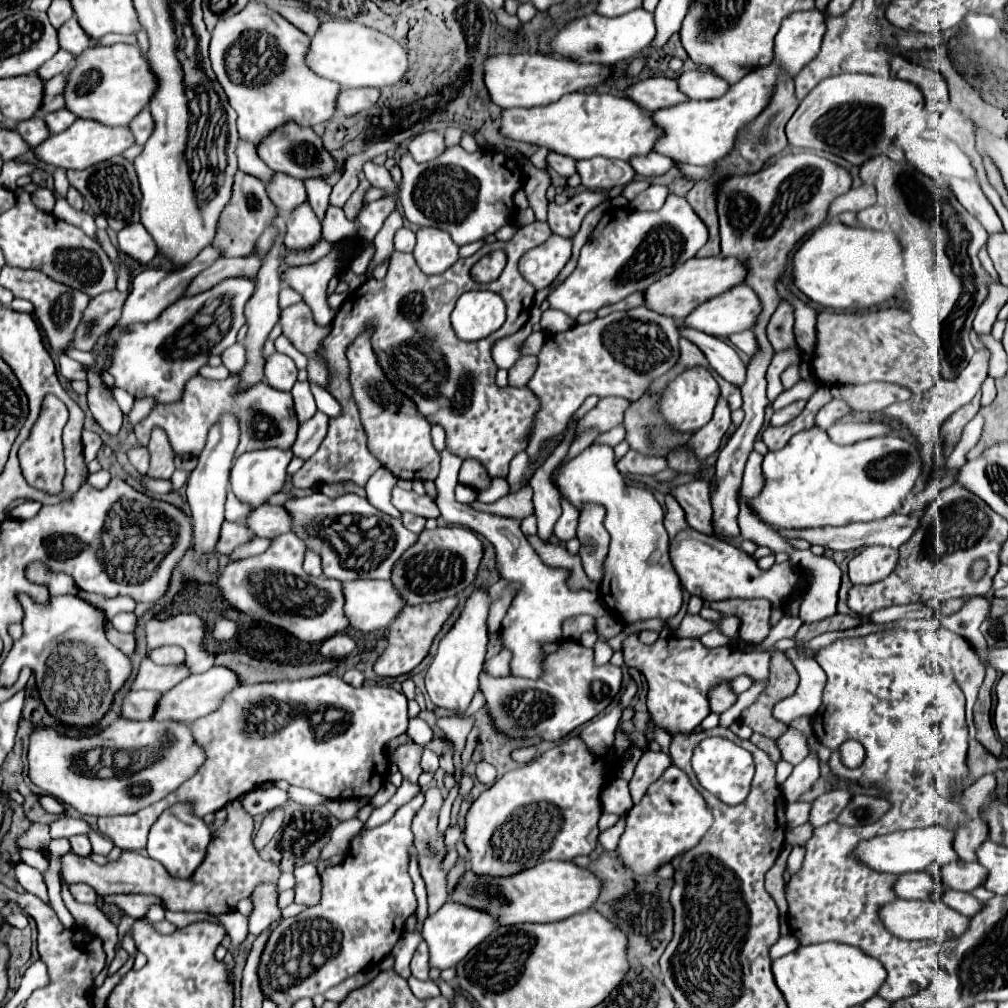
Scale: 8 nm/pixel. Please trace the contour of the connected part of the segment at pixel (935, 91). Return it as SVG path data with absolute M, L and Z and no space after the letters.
M895 56L891 60L891 76L909 80L921 88L925 94L925 106L927 112L943 112L949 106L949 90L947 80L933 68L925 68L919 64L911 64L901 56Z

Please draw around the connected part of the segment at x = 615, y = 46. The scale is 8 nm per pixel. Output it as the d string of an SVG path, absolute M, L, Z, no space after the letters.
M633 10L617 18L607 18L601 14L591 14L585 18L577 18L567 24L553 40L551 46L557 54L569 60L579 62L601 62L601 64L617 64L623 60L637 58L641 50L645 50L655 36L653 12Z

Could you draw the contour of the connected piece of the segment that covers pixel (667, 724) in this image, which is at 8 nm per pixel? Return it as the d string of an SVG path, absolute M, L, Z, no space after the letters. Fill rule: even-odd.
M637 634L623 642L623 656L629 668L639 670L649 686L647 708L651 720L657 728L663 728L669 736L677 736L681 732L693 732L709 714L709 692L731 678L740 675L750 676L753 683L763 682L769 678L769 662L771 654L749 654L743 650L735 650L729 646L721 648L705 648L697 638L675 638L667 640L659 638L655 644L645 646L639 642Z

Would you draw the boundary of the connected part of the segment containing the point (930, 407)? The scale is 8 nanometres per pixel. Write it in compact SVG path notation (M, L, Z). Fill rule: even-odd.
M977 352L967 368L953 380L939 380L927 394L921 394L921 396L911 396L909 400L905 402L897 402L893 406L889 406L885 410L887 416L899 420L901 424L905 424L909 428L909 432L923 444L923 442L929 442L929 440L935 440L941 432L941 426L943 422L947 420L949 414L953 414L957 408L961 408L963 404L967 404L975 392L981 388L983 380L987 378L987 360L989 360L989 352Z

